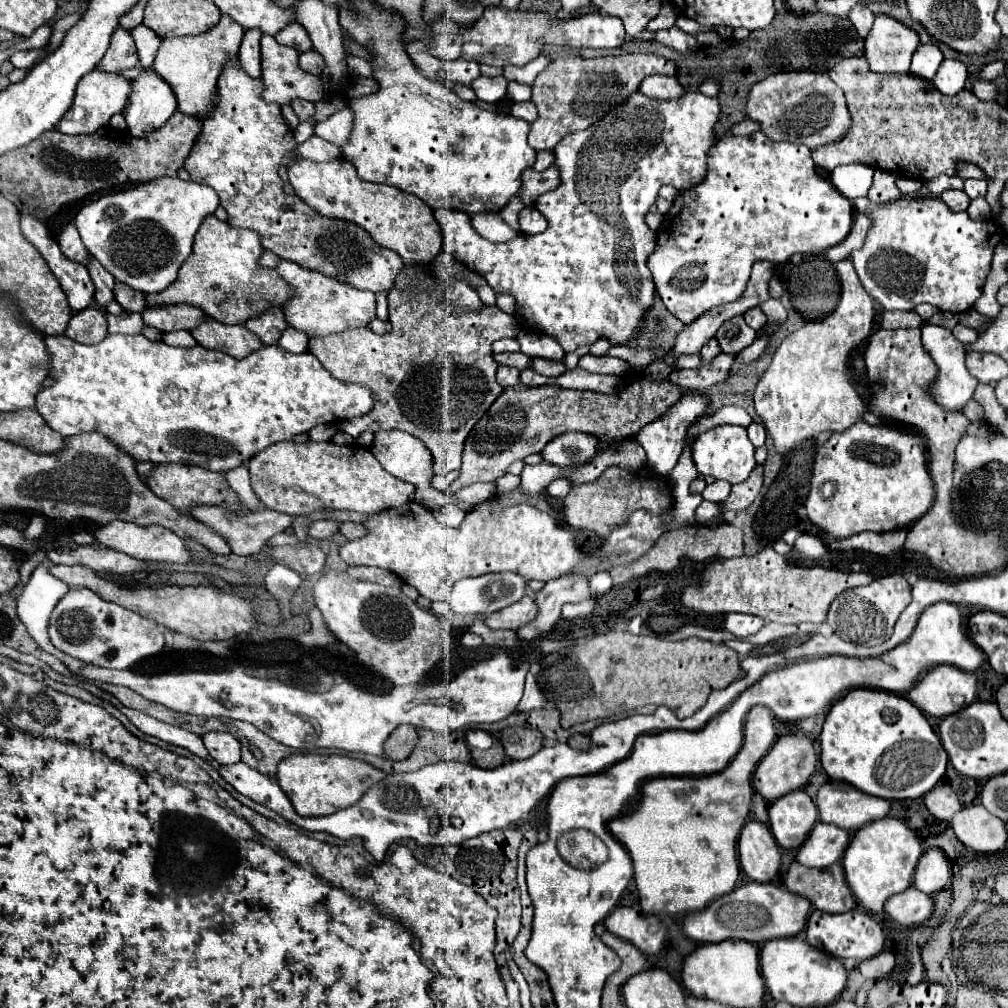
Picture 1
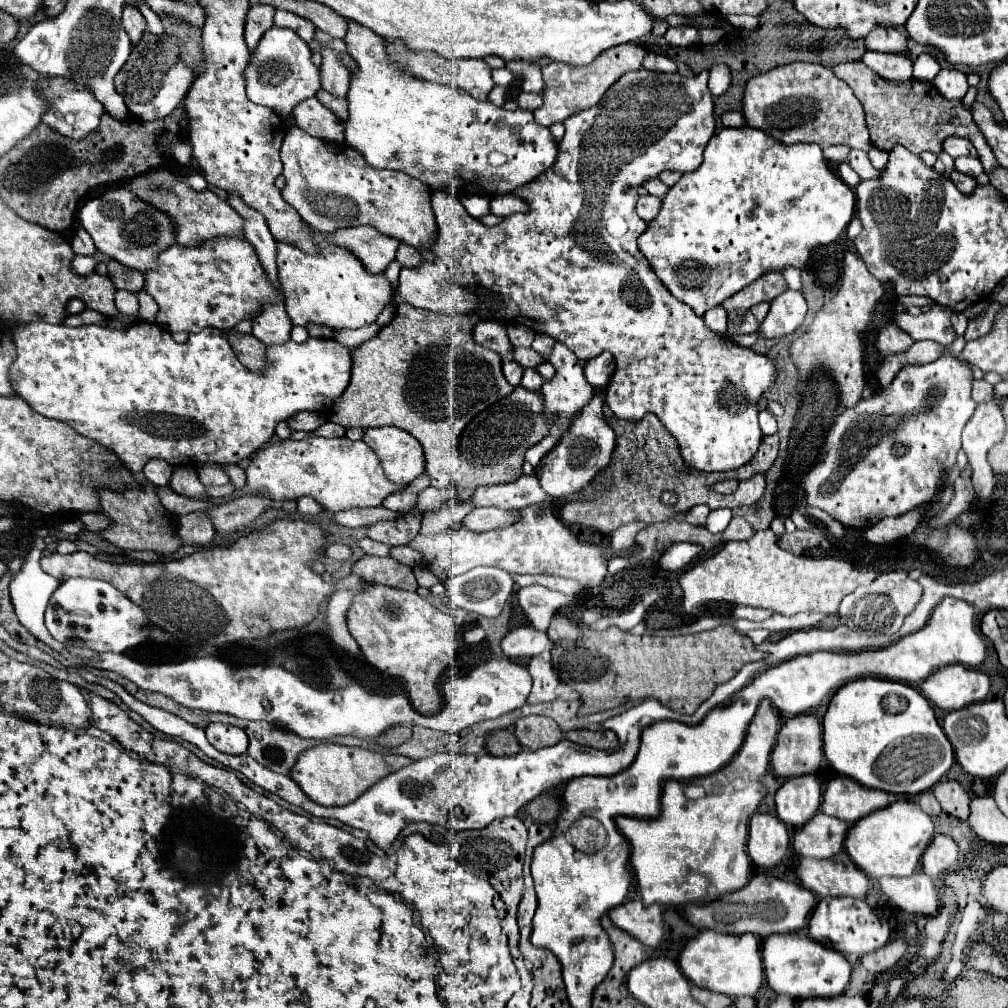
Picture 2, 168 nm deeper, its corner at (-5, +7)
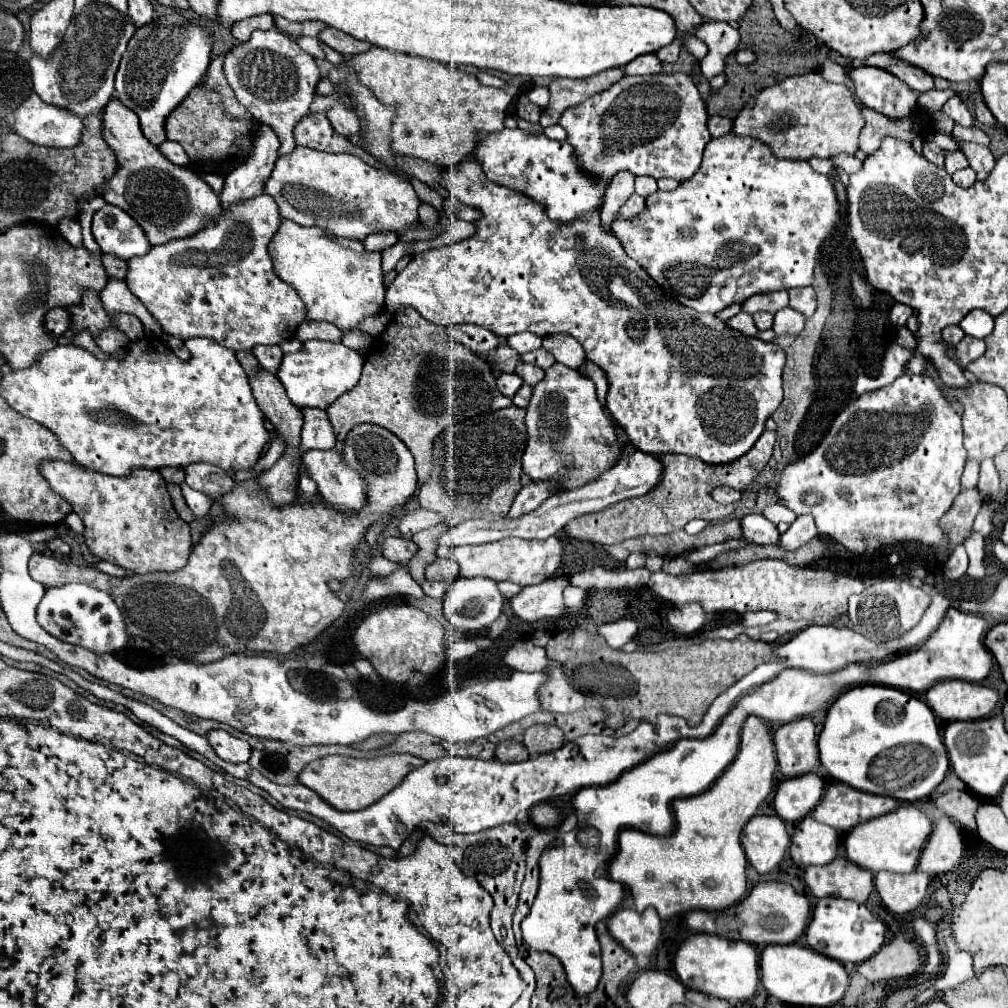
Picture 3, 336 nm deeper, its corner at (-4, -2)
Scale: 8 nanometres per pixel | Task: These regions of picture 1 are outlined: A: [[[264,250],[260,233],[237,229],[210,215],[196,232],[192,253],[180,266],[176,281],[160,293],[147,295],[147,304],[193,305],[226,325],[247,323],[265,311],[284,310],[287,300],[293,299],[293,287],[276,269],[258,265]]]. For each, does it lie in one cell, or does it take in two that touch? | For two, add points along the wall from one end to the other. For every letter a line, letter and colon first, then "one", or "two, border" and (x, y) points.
A: one

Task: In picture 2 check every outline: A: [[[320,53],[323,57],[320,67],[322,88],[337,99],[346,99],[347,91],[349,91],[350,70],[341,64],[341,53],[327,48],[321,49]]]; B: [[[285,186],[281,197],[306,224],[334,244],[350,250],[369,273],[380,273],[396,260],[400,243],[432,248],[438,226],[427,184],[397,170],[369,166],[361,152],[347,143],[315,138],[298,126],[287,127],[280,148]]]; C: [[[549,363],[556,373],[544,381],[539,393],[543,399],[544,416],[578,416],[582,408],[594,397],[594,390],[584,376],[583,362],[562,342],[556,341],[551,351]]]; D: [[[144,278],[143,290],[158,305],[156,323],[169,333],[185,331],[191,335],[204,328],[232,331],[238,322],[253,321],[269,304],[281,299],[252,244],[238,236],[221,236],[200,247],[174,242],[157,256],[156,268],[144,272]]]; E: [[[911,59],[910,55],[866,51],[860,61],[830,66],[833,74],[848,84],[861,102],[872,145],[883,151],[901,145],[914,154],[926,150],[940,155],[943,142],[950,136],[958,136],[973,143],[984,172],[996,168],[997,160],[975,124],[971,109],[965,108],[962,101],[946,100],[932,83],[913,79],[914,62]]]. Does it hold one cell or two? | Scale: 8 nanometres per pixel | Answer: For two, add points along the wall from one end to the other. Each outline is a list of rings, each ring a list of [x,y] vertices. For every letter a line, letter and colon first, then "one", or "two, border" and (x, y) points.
A: one
B: two, border (324, 233), (367, 224), (400, 242)
C: one
D: one
E: two, border (860, 61), (885, 80), (904, 82), (912, 79)

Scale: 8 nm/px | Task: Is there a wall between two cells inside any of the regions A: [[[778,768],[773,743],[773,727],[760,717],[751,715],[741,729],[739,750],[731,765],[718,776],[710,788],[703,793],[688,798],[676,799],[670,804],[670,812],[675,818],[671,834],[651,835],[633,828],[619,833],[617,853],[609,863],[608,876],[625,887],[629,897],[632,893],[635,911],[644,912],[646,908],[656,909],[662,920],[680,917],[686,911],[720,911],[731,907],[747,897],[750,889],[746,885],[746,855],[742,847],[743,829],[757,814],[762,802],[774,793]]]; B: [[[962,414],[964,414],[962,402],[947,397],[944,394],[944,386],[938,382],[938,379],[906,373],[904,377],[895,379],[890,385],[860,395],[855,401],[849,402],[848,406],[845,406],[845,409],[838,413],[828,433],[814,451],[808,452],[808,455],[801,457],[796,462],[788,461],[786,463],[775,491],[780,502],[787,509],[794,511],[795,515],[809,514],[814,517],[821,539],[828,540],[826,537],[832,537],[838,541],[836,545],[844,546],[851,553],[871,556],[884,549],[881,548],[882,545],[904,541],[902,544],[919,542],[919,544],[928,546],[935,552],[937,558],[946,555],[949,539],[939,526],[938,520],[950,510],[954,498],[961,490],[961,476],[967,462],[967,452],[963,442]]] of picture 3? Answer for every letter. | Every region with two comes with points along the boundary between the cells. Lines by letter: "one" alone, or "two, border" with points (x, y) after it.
A: one
B: one

